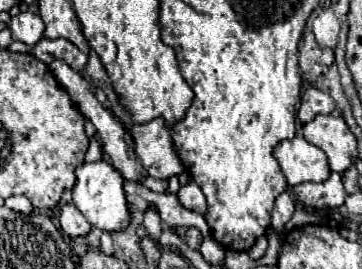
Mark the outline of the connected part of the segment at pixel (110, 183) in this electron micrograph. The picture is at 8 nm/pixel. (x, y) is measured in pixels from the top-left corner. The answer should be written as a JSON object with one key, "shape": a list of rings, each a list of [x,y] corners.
{"shape":[[[106,160],[82,164],[76,168],[76,184],[72,188],[74,206],[86,216],[86,220],[100,230],[120,232],[130,224],[130,210],[124,194],[124,176]]]}

